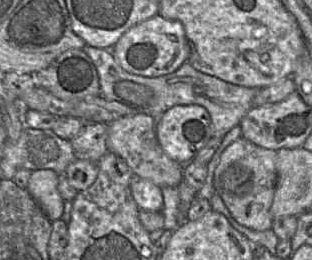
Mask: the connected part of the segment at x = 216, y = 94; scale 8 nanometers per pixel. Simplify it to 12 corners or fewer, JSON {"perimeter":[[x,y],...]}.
{"perimeter":[[86,45],[101,96],[160,118],[200,105],[212,136],[225,136],[258,89],[223,81],[188,62],[144,77],[124,70],[114,48]]}

